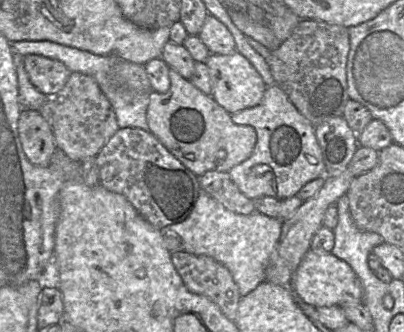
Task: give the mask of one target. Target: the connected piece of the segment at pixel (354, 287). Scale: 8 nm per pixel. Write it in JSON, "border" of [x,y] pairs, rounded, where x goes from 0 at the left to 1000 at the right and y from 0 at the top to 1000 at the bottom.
{"border":[[[765,753],[723,828],[720,858],[735,895],[772,922],[837,922],[856,913],[896,913],[899,861],[869,807],[851,783],[817,762]]]}

